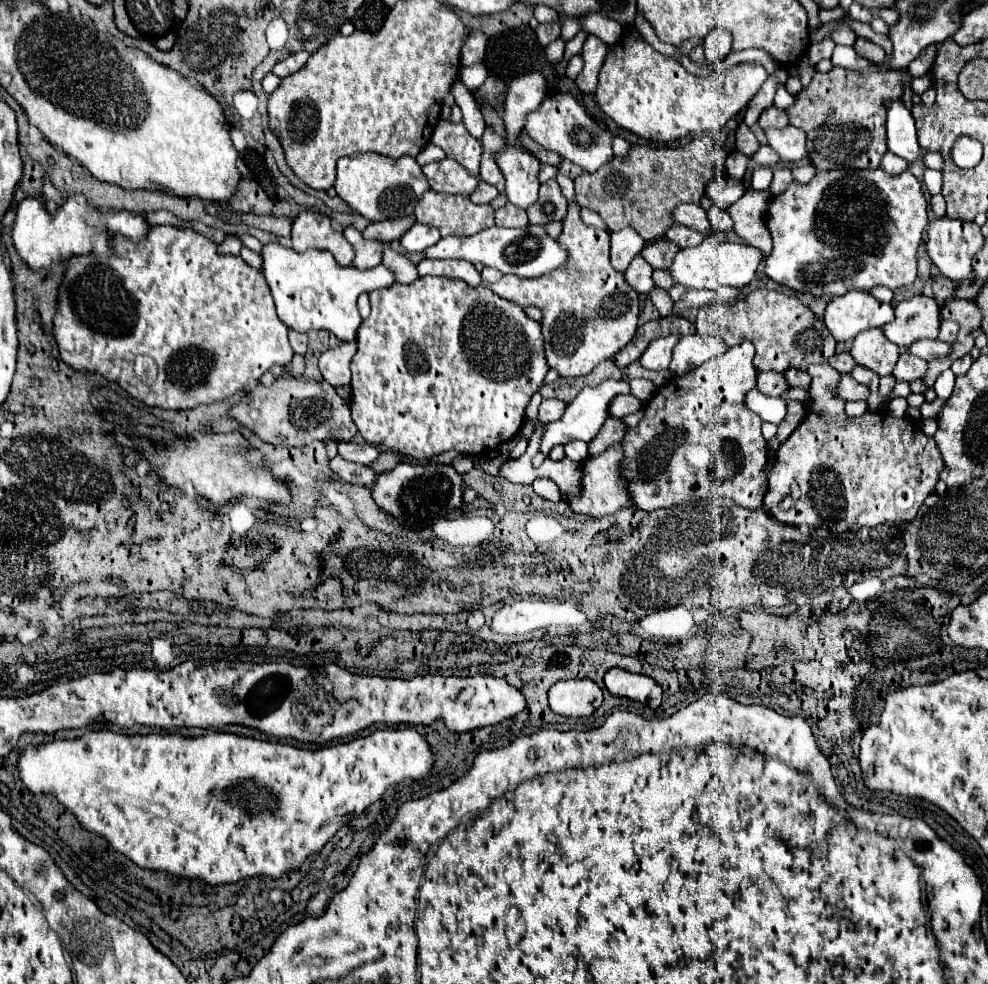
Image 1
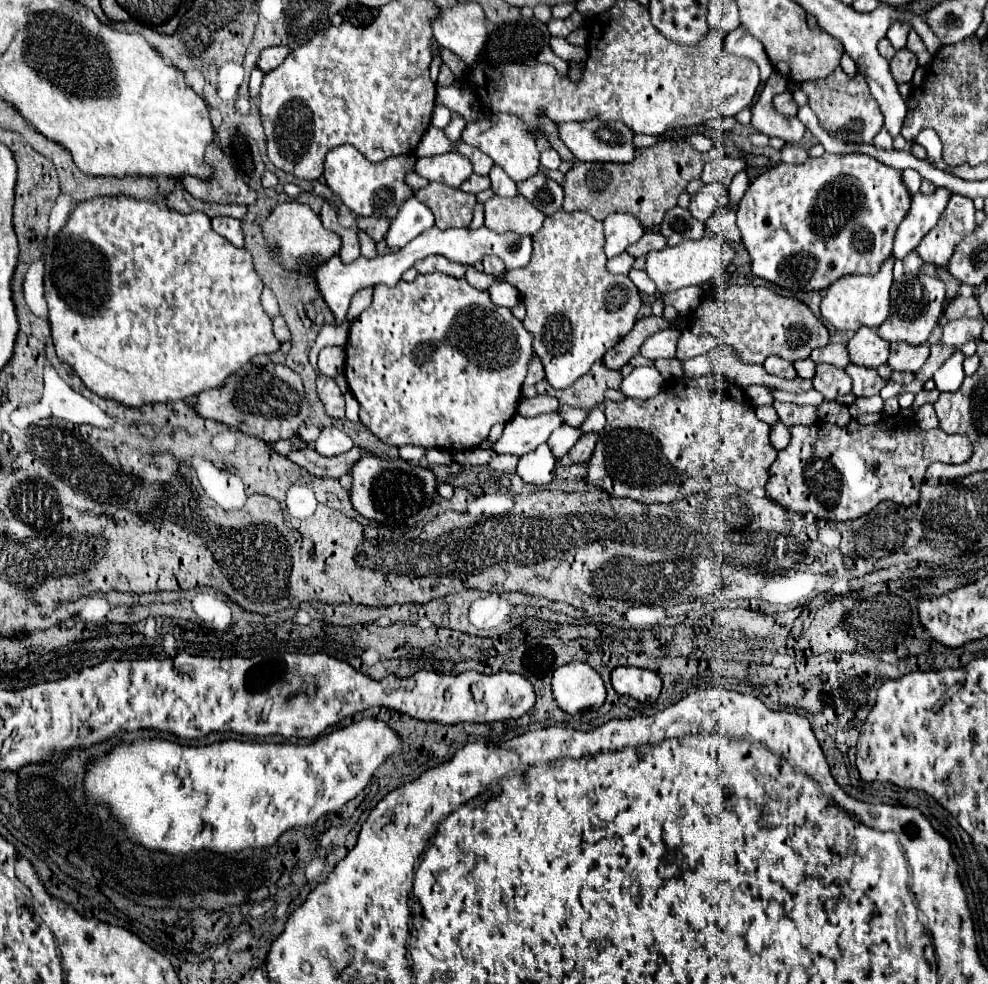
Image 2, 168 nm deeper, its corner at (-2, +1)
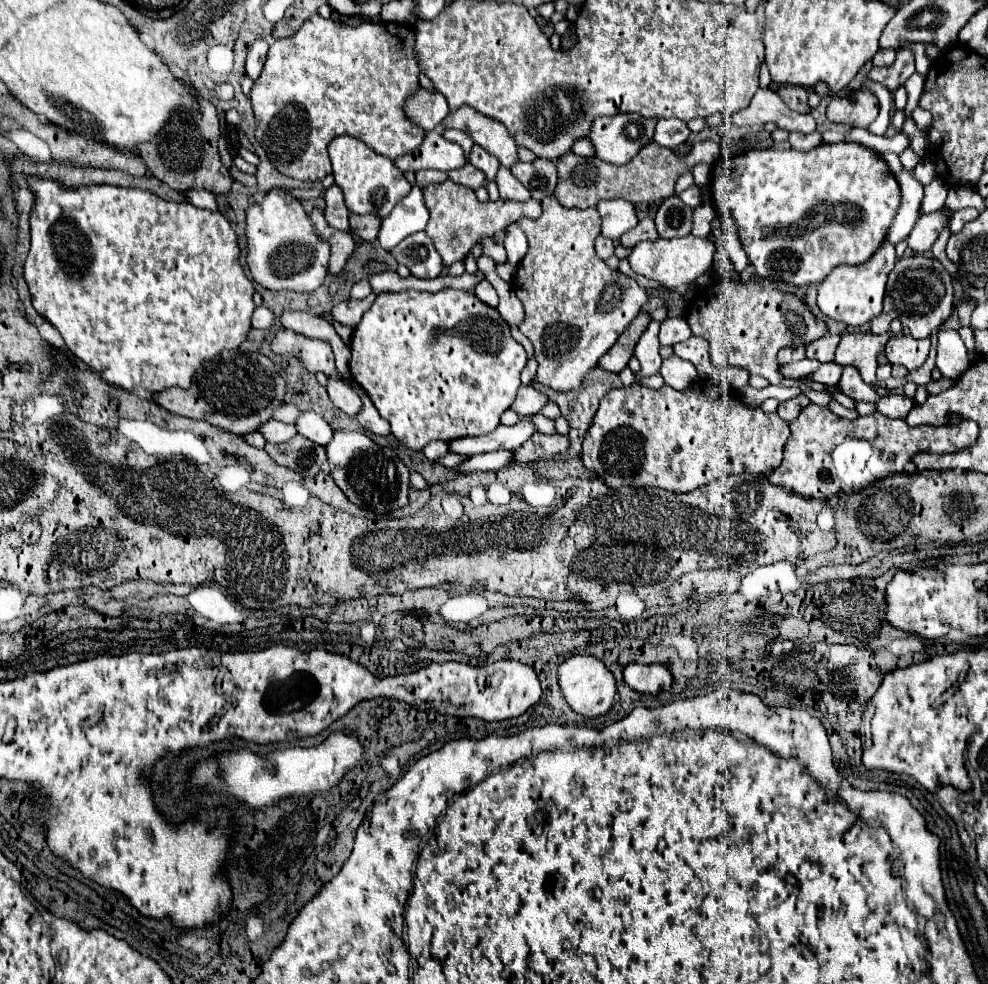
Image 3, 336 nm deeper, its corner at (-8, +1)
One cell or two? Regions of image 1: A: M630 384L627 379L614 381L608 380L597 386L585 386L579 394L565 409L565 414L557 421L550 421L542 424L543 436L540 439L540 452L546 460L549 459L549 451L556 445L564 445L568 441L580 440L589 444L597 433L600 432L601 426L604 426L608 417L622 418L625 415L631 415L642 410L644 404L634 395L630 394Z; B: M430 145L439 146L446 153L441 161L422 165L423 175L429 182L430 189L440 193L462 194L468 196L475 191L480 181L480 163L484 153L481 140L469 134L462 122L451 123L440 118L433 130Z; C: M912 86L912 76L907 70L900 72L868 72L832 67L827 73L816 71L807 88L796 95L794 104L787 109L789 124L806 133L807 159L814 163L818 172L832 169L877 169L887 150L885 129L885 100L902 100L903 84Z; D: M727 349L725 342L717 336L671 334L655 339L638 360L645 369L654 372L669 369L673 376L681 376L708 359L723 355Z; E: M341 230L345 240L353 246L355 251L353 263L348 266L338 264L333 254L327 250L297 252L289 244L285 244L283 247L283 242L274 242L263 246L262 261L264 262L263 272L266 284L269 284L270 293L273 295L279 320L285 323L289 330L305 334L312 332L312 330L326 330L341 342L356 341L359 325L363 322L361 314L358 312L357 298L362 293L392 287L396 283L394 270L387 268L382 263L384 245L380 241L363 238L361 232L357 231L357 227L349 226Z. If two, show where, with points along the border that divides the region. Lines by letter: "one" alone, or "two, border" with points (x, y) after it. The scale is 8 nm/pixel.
A: two, border (629, 393), (620, 393), (611, 400), (607, 408), (609, 415)
B: two, border (446, 156), (455, 160), (471, 174), (478, 177)
C: one
D: two, border (681, 336), (671, 351), (668, 368)
E: two, border (381, 262), (365, 269), (357, 268), (351, 264)

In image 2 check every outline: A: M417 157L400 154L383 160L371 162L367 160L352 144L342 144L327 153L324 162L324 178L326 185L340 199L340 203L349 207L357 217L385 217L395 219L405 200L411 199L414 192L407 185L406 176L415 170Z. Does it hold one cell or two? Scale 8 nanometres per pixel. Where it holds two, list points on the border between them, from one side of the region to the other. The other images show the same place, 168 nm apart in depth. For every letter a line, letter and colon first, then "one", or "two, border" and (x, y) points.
A: one

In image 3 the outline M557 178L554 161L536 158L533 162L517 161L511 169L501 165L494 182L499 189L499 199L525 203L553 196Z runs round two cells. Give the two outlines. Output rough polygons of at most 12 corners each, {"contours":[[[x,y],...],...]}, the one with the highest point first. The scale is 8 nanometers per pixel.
{"contours":[[[517,161],[513,175],[529,189],[531,201],[553,196],[554,161]],[[500,166],[494,182],[499,199],[525,203],[531,201],[529,189]]]}

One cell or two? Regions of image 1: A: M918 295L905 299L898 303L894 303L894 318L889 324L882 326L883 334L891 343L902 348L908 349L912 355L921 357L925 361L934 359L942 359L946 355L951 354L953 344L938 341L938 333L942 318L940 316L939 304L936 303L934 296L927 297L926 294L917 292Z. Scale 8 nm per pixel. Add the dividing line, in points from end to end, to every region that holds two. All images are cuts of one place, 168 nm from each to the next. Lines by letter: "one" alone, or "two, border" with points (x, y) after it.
A: two, border (937, 339), (921, 338), (912, 343), (908, 348)

